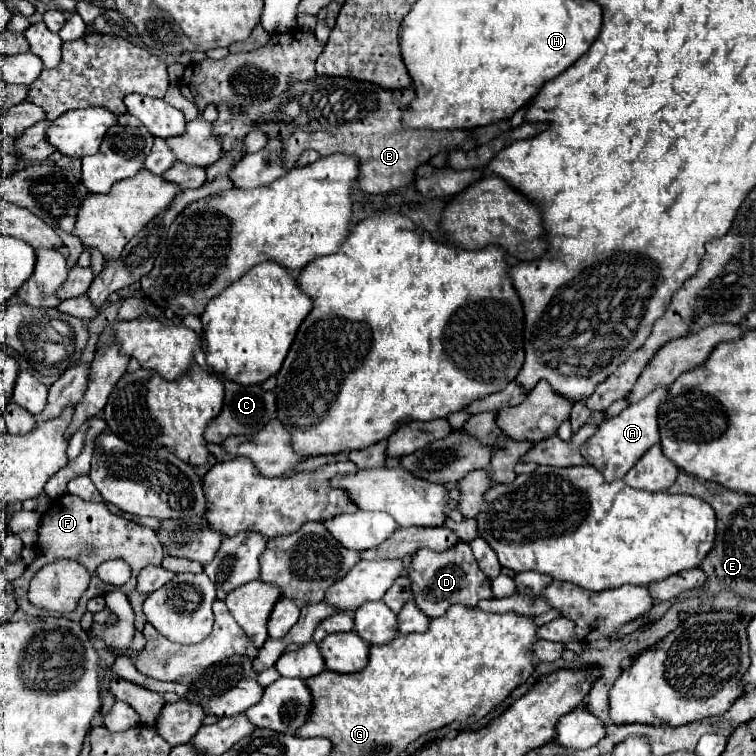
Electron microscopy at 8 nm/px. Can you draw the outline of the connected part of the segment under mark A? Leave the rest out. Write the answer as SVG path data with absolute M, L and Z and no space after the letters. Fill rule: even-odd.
M657 387L651 391L645 399L631 403L623 413L617 417L611 417L599 425L595 435L583 445L581 455L593 465L595 469L603 471L605 479L623 479L625 473L637 463L637 459L651 449L655 443L659 443L659 423L657 423L657 411L661 401L667 397L669 387Z

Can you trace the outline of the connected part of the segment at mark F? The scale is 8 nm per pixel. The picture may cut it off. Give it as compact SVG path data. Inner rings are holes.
M63 495L63 497L51 501L51 507L41 517L41 531L39 531L39 539L37 539L37 549L39 549L39 557L25 569L25 573L19 579L13 581L17 605L27 615L31 615L31 617L43 617L43 615L47 615L47 611L37 609L35 605L29 603L29 599L27 599L29 581L33 579L33 575L41 567L45 567L49 563L55 563L59 559L71 559L71 561L81 563L91 573L91 585L87 587L87 591L79 599L77 609L67 615L67 619L71 619L71 621L79 621L83 617L83 613L87 611L85 609L87 601L91 597L95 597L95 595L105 595L105 593L111 593L111 591L121 591L125 595L133 593L135 591L135 585L137 585L139 571L145 565L161 565L161 559L163 559L163 547L159 545L157 533L153 529L149 529L145 525L137 525L137 523L133 523L129 519L123 519L123 517L113 515L107 509L105 503L87 503L87 501L81 501L75 495ZM109 559L123 559L123 561L127 561L131 565L131 571L133 571L131 573L131 581L125 583L123 587L115 587L115 585L103 583L95 575L97 565L101 565L103 561L109 561Z

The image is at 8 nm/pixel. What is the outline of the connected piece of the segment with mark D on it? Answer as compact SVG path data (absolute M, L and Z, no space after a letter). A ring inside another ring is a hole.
M459 543L451 547L451 551L443 551L443 553L429 549L417 551L411 559L409 577L413 581L415 605L431 619L445 615L447 609L455 603L475 607L479 599L491 599L491 581L477 567L469 543Z

